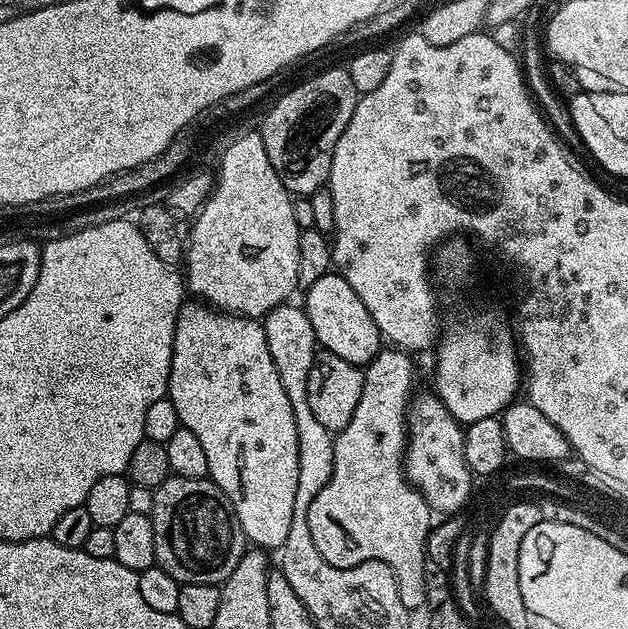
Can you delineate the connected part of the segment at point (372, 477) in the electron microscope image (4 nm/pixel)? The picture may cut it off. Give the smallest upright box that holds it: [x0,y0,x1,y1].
[307,348,430,610]

